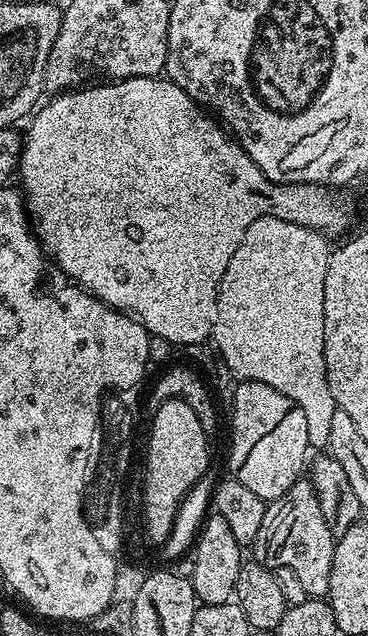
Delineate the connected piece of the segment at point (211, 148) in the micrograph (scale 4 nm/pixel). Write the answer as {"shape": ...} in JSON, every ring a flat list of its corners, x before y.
{"shape":[[168,77,109,80,104,84,90,85,88,88,66,90,65,93,48,100,50,102,45,107,42,105,32,115,34,118,29,131,24,131,19,163,19,189,41,249,68,276,70,282,80,286,87,293,94,294,100,302,106,302,113,309,128,312,150,335,163,336,163,340,173,343,174,347,197,346,204,338,208,339,212,335,213,326,217,322,217,291,227,272,227,264,231,264,235,248,239,248,245,230,251,228,255,220,272,216,306,226,322,236,341,234,349,226,349,210,333,195,336,193,310,182,273,182,253,163,251,156,247,156,247,152,238,144,236,138,227,133,226,127,214,121,191,96,187,96,187,92,183,92,183,88,169,81]]}

